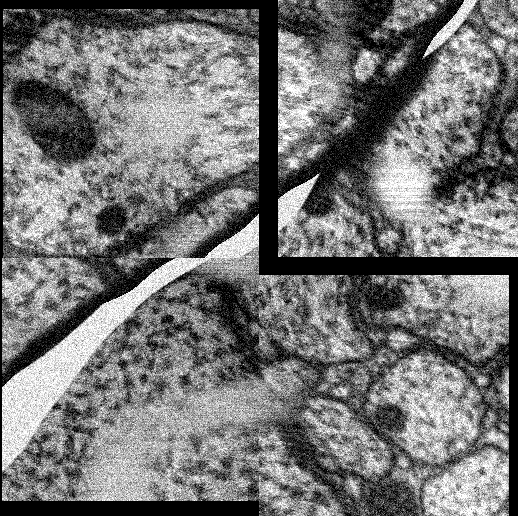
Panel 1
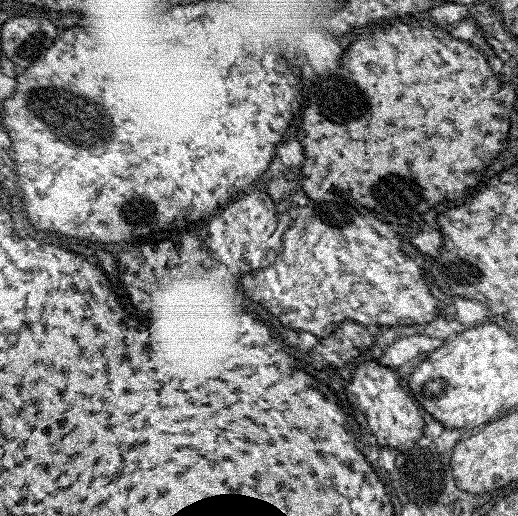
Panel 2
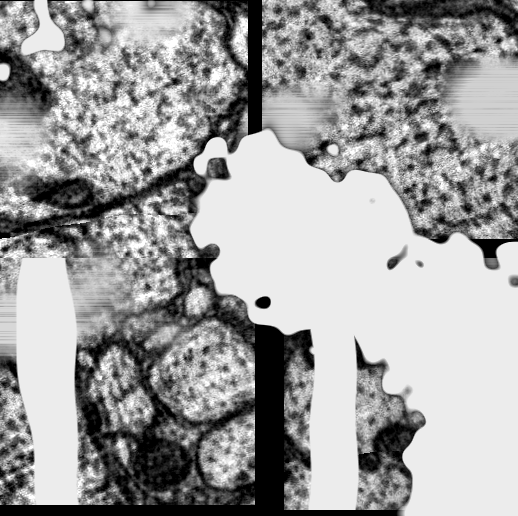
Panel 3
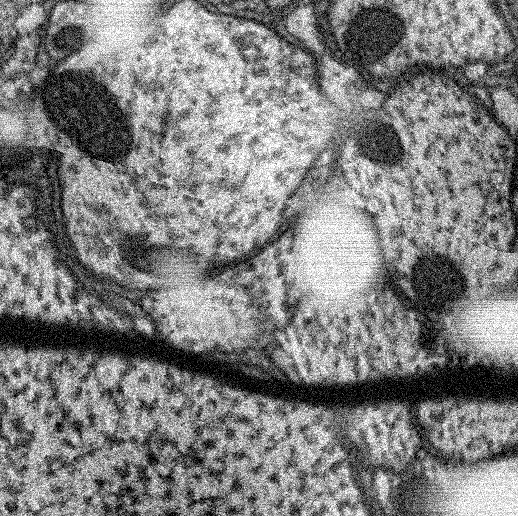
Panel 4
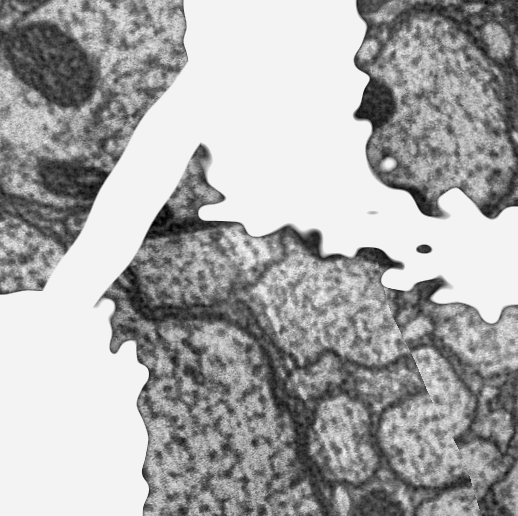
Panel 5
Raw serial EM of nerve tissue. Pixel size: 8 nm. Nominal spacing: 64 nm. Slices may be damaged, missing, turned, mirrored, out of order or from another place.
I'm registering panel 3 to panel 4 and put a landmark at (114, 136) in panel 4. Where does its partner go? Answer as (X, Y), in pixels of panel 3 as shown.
(31, 93)

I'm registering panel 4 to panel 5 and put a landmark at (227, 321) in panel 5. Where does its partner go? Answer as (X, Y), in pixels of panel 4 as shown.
(250, 366)

